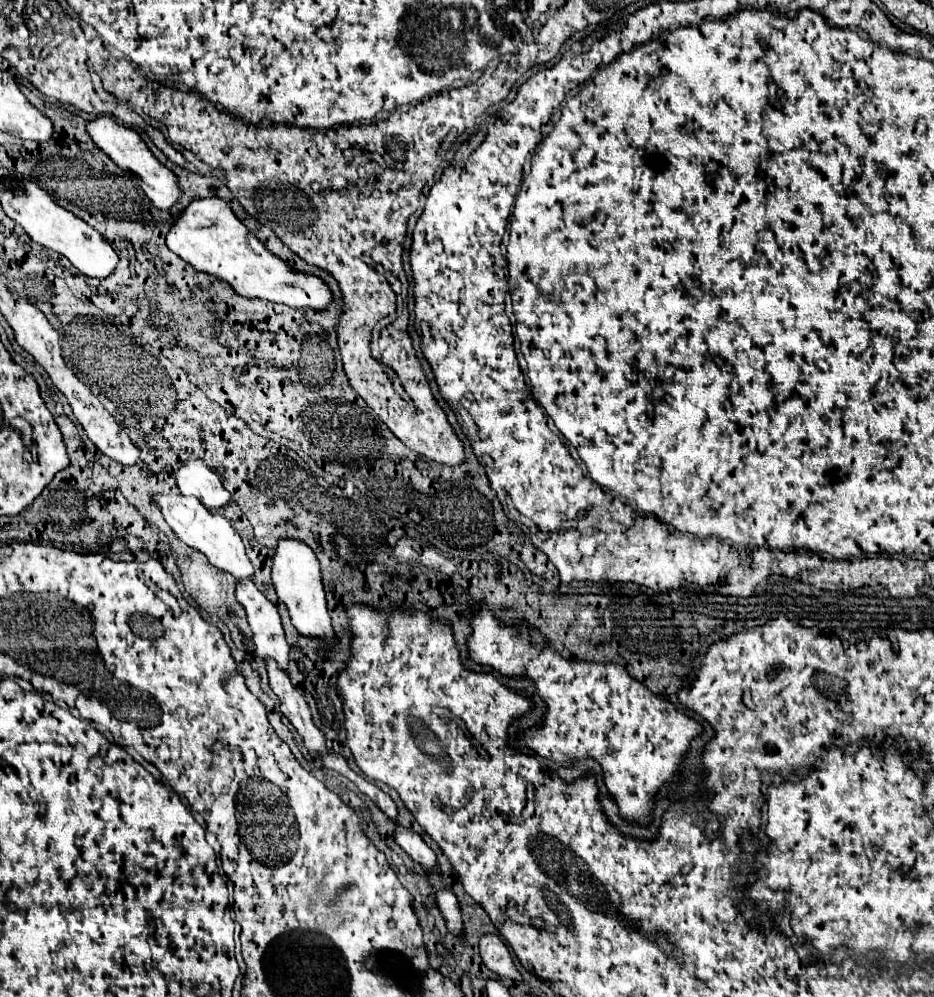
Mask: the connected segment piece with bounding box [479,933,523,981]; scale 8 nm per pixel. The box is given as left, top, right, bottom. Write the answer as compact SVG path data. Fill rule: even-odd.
M491 933L481 935L479 949L481 949L483 963L485 963L493 973L497 973L497 975L501 975L501 977L511 977L511 979L515 979L515 981L523 981L521 973L519 973L517 967L513 965L513 959L511 959L511 953L509 953L507 945L501 941L499 935L491 935Z

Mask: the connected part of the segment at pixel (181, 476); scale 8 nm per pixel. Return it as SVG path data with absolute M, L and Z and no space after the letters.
M189 459L183 463L183 467L175 475L177 487L183 495L197 497L207 509L223 509L231 495L223 487L219 475L211 471L203 459Z

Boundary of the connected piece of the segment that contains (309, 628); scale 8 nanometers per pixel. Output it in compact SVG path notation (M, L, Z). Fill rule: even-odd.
M281 539L273 557L273 585L279 601L287 605L291 623L299 635L307 639L317 639L317 641L329 641L329 643L337 639L327 611L325 591L323 591L321 573L319 573L319 561L311 551L311 547L307 547L303 541L297 541L297 539Z

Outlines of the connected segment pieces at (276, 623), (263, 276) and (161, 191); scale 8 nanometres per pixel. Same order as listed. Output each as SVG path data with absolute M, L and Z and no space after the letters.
M251 579L237 581L235 587L237 601L245 607L249 627L253 631L255 653L261 659L275 659L281 669L287 669L289 663L289 645L283 635L281 617L277 607L255 587Z
M219 197L193 199L171 225L167 233L167 247L197 271L221 279L223 283L231 285L237 295L247 299L265 299L311 309L321 309L331 301L331 291L319 277L297 273L279 257L269 253Z
M97 117L93 121L87 121L87 133L91 139L95 139L95 145L115 161L115 165L137 175L143 193L151 199L151 203L157 209L171 209L179 201L177 177L153 157L153 153L147 149L147 145L141 141L141 137L133 129L119 125L111 117Z

